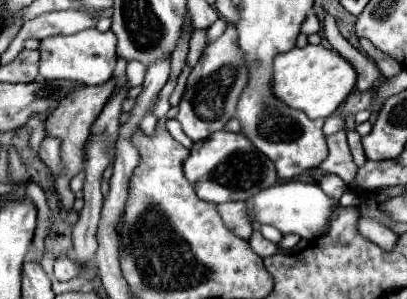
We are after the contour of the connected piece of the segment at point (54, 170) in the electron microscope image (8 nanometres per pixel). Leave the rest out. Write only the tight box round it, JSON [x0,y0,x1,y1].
[39,137,61,175]

